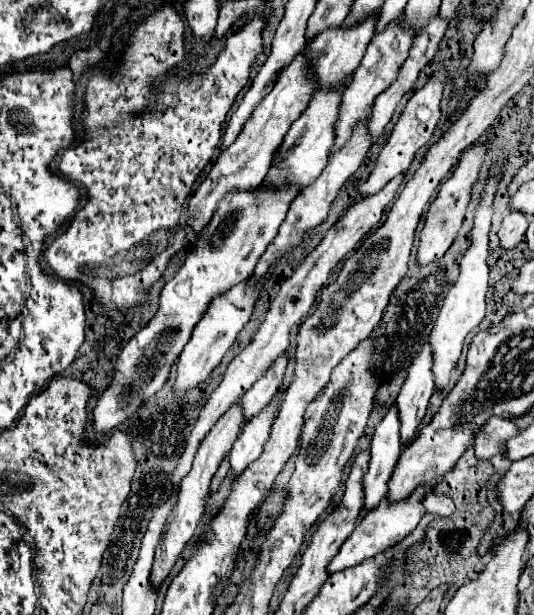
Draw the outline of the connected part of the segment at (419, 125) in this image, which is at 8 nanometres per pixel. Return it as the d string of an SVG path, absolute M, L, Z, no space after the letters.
M440 70L440 72L436 72L432 76L432 80L422 90L414 92L414 96L408 100L406 108L402 110L402 114L400 114L400 118L398 118L398 122L396 122L396 126L394 126L394 130L392 130L386 146L378 154L378 158L374 162L374 168L372 168L368 180L356 188L356 196L348 200L346 208L350 208L352 204L356 204L356 200L360 200L360 198L366 198L366 196L376 194L394 176L406 172L408 166L410 166L410 162L412 162L412 158L414 158L414 154L416 154L416 150L422 148L422 146L426 146L430 142L432 132L434 132L434 128L436 128L436 124L440 120L440 100L442 100L442 90L446 86L446 80L448 80L446 72Z

